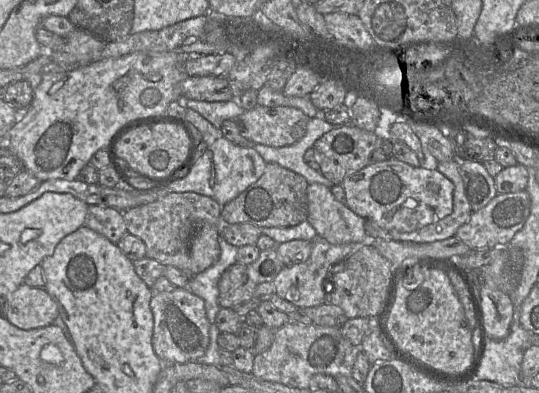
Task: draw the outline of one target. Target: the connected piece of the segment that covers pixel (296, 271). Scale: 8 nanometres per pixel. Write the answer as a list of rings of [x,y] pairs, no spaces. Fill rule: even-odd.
[[[320,236],[312,241],[312,252],[305,262],[284,267],[273,280],[276,295],[299,307],[317,307],[326,302],[324,281],[330,269],[349,255],[358,251],[364,243],[334,245]]]

